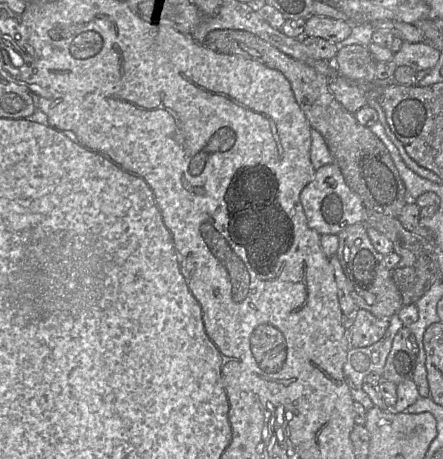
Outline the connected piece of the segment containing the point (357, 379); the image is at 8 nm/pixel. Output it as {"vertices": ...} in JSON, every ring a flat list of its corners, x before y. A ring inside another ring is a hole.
{"vertices":[[395,314,389,318,388,329,381,340,367,347,352,347,348,350,343,367,344,377,353,400,362,404,367,411,375,405,363,390,365,379,371,372,383,374,394,336,403,326,405,325]]}

